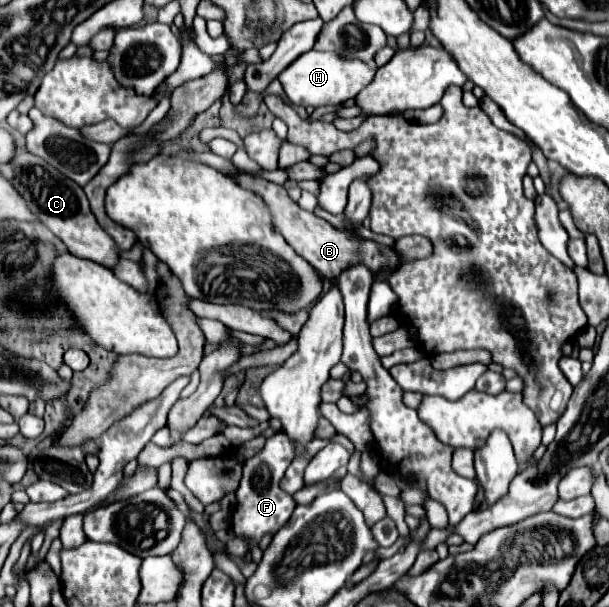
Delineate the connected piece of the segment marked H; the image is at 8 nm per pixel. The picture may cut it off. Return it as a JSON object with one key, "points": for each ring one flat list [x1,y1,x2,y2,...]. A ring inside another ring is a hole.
{"points":[[310,50,294,60,294,72,284,70,278,80,284,88,284,94,294,106,338,106,340,102,354,98,370,80,374,78,374,68,362,60,346,60,332,52]]}

